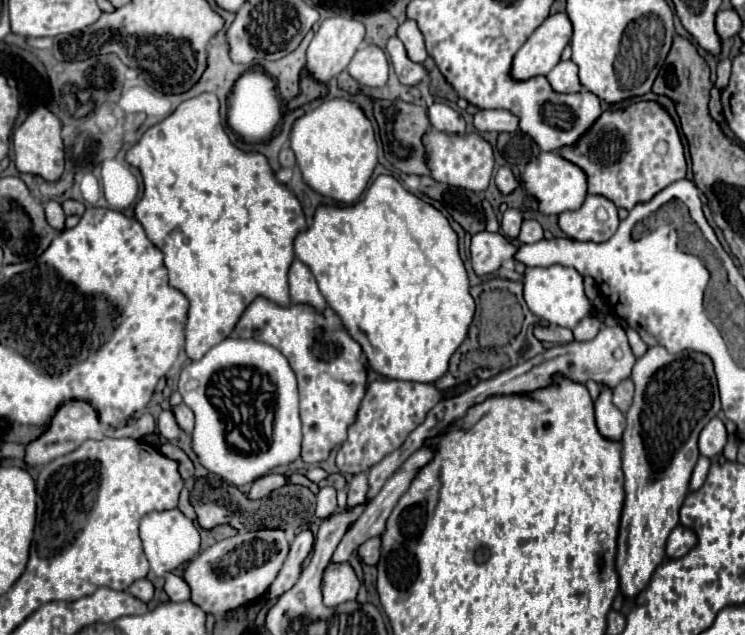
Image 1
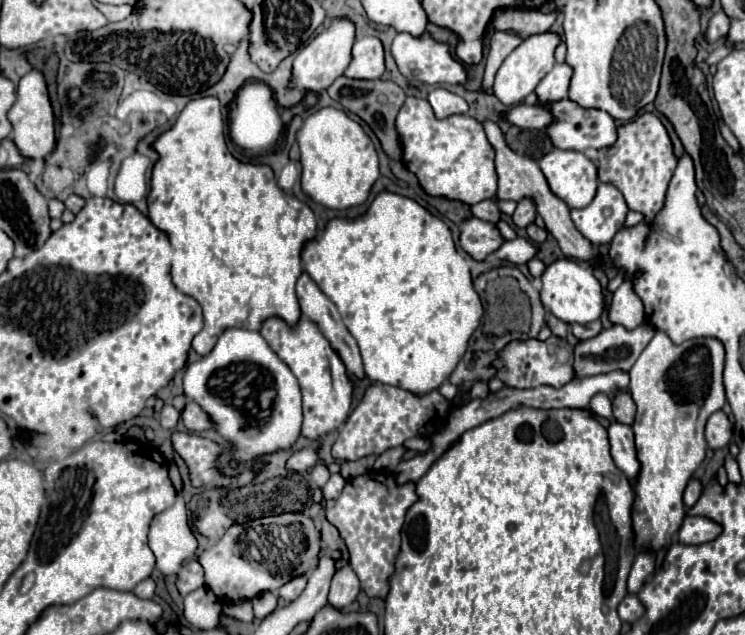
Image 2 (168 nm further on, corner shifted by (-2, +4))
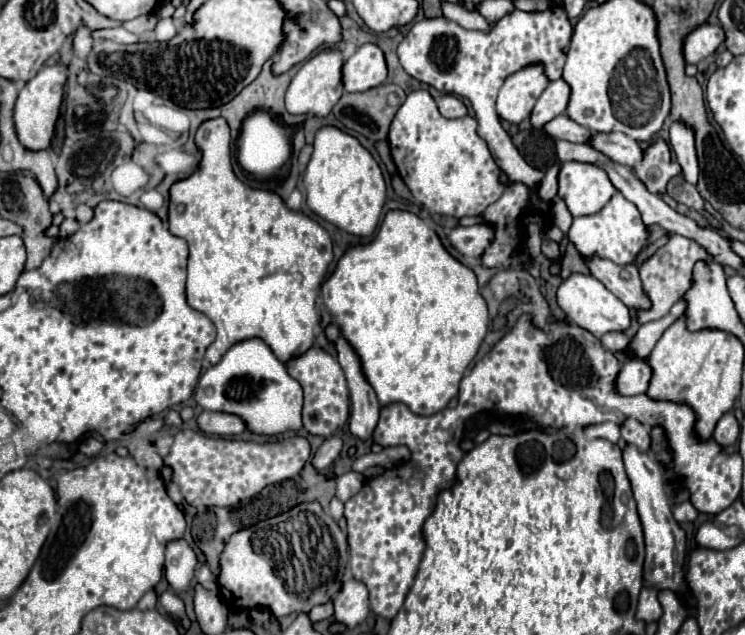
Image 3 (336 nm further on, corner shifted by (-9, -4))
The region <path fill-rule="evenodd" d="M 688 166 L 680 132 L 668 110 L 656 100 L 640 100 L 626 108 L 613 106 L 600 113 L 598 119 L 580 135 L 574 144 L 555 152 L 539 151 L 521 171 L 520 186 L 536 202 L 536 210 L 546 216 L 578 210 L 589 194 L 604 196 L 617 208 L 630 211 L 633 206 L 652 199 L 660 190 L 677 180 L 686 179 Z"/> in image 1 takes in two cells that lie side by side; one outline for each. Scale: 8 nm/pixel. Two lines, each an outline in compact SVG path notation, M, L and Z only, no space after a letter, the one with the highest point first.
M640 100L629 104L626 108L618 106L606 108L574 144L558 149L557 154L578 166L586 174L587 195L604 196L617 208L624 208L627 211L638 203L652 199L660 190L673 182L686 179L688 172L680 132L668 110L656 100Z
M539 151L521 171L520 186L536 202L536 210L546 216L578 210L587 196L587 176L583 170L555 152Z

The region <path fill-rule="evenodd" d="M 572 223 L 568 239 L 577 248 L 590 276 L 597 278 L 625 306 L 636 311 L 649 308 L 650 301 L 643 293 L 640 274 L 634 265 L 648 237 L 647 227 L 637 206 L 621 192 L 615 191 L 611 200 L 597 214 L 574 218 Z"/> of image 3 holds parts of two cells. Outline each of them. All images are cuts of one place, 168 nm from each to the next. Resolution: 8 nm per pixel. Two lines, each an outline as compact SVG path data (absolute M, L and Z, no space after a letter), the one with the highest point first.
M615 191L611 200L597 214L574 218L572 223L568 239L581 257L597 255L619 265L634 264L648 237L639 209L619 191Z
M597 255L581 257L590 276L597 278L625 306L633 310L649 308L650 301L643 293L638 268L634 264L619 265Z

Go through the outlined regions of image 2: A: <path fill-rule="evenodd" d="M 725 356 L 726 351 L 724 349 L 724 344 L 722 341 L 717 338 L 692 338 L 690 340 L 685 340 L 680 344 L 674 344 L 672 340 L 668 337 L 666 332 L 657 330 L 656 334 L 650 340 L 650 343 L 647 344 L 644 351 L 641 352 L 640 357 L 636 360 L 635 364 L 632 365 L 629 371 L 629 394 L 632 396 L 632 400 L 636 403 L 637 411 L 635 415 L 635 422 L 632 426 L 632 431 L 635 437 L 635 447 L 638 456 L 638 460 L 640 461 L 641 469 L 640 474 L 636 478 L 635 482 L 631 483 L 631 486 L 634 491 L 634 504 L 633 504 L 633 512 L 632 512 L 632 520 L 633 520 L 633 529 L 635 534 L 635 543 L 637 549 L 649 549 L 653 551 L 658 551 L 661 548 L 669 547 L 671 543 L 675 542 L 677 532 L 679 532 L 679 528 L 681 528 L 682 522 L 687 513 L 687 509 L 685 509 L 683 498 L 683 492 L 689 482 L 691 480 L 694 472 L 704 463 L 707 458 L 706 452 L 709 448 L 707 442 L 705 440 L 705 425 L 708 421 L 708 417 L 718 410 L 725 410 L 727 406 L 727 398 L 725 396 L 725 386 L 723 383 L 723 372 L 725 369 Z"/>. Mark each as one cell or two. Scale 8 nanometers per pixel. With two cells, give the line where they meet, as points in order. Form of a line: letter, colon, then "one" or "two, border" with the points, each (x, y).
A: one

